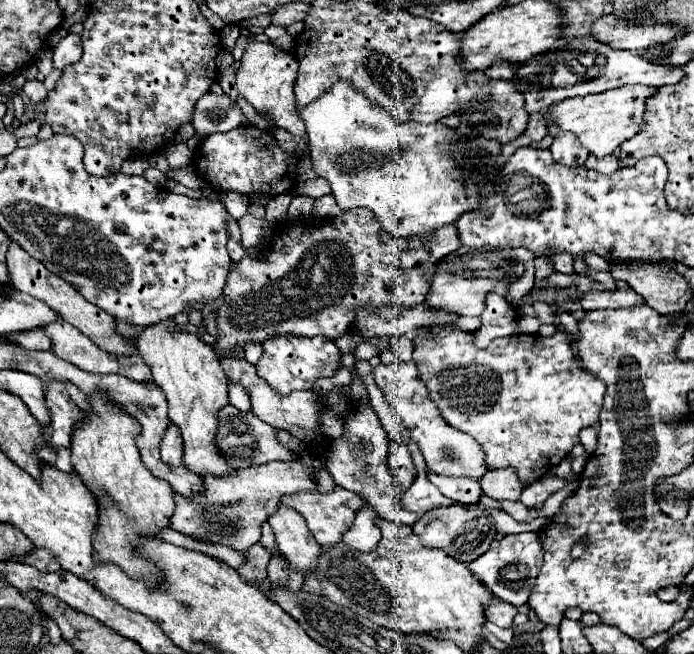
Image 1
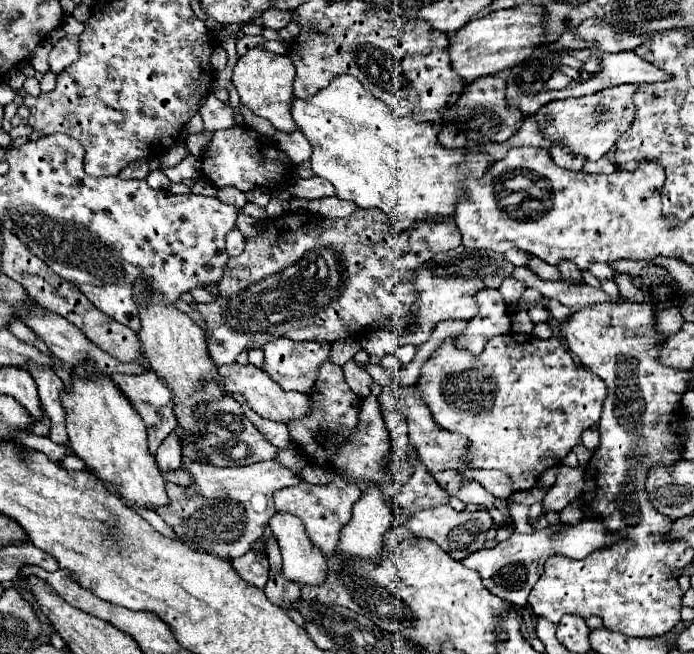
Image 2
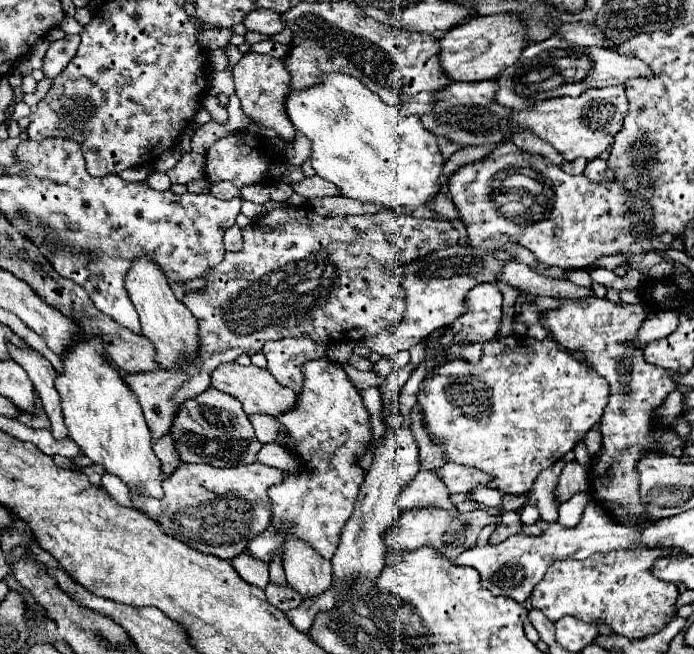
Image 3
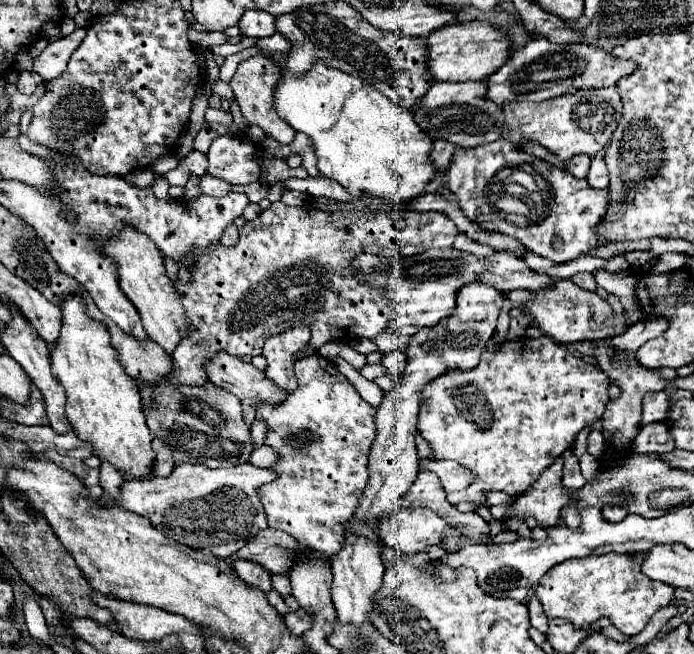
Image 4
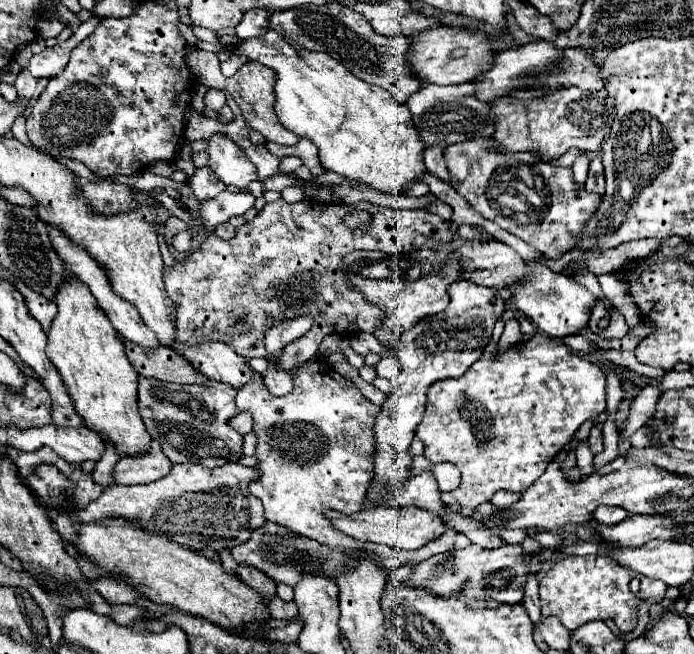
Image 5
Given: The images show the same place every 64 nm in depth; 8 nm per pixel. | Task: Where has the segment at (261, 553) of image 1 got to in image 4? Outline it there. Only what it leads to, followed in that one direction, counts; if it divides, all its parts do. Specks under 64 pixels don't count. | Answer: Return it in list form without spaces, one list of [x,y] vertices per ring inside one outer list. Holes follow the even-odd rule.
[[[236,560],[234,564],[234,570],[236,574],[250,586],[256,586],[264,592],[270,592],[272,590],[272,578],[270,578],[270,572],[264,570],[260,564],[254,564],[254,562],[248,562],[248,560]]]

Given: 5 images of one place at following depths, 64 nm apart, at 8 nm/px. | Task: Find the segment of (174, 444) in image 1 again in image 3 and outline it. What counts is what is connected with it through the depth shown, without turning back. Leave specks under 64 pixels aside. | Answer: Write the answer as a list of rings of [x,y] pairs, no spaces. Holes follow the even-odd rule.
[[[162,436],[160,440],[156,440],[154,452],[156,452],[156,456],[158,456],[160,462],[162,462],[162,474],[164,474],[164,476],[170,476],[170,474],[176,470],[176,466],[180,464],[178,452],[176,452],[176,448],[174,448],[172,438],[170,438],[170,436]]]

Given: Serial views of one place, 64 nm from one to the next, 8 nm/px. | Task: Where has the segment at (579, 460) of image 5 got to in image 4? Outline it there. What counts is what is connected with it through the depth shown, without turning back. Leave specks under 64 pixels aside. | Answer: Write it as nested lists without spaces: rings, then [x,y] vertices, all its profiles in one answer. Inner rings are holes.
[[[584,452],[584,454],[580,456],[580,468],[582,468],[582,476],[584,476],[586,480],[590,480],[590,478],[594,478],[594,474],[596,474],[596,470],[598,470],[598,460],[596,460],[592,454]]]

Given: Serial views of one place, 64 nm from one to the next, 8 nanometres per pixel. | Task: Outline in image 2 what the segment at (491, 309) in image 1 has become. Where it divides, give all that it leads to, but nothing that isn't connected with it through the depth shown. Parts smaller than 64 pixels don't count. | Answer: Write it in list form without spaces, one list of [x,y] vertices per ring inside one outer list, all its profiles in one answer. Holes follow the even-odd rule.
[[[482,288],[476,292],[476,304],[478,314],[466,320],[462,336],[456,338],[456,348],[464,348],[472,356],[478,356],[490,338],[510,332],[510,316],[496,288]]]

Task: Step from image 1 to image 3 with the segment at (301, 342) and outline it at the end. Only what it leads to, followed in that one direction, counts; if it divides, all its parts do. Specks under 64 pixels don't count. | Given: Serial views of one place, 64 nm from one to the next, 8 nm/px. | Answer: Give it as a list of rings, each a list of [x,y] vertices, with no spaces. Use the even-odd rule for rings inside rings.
[[[308,336],[282,338],[276,342],[264,344],[264,356],[268,360],[268,372],[286,388],[300,392],[302,390],[302,372],[300,366],[306,360],[322,358],[326,352],[324,344],[314,344]]]

